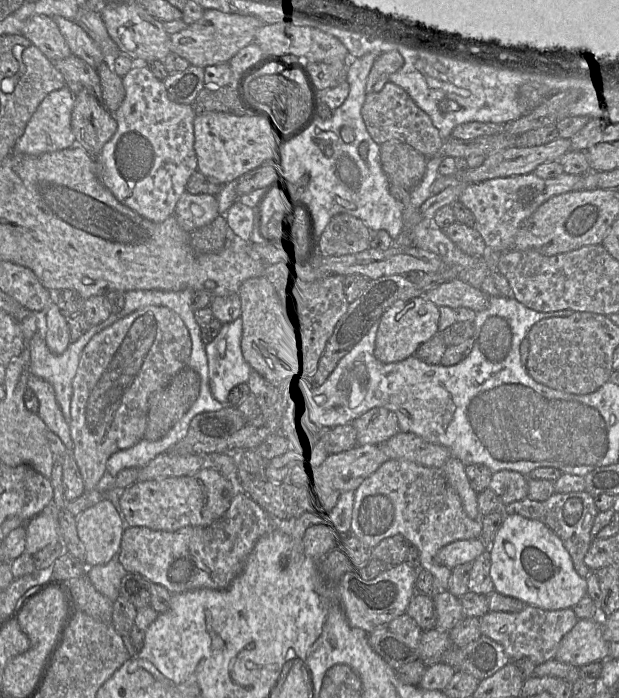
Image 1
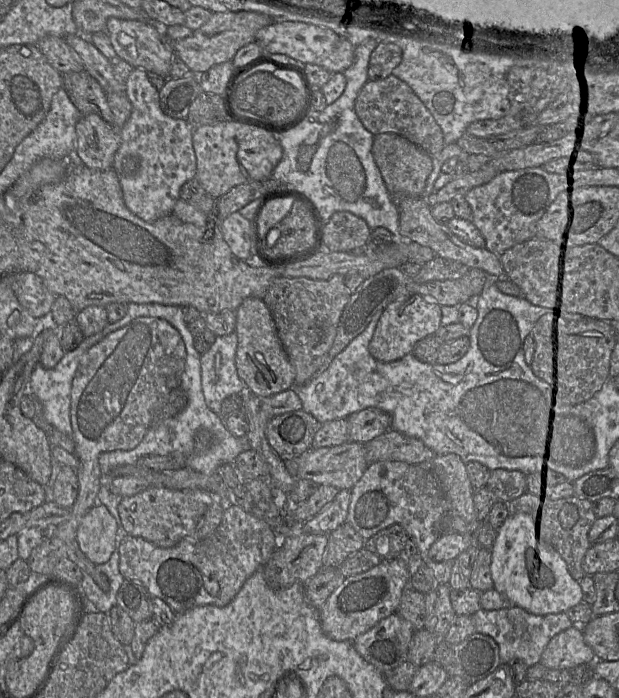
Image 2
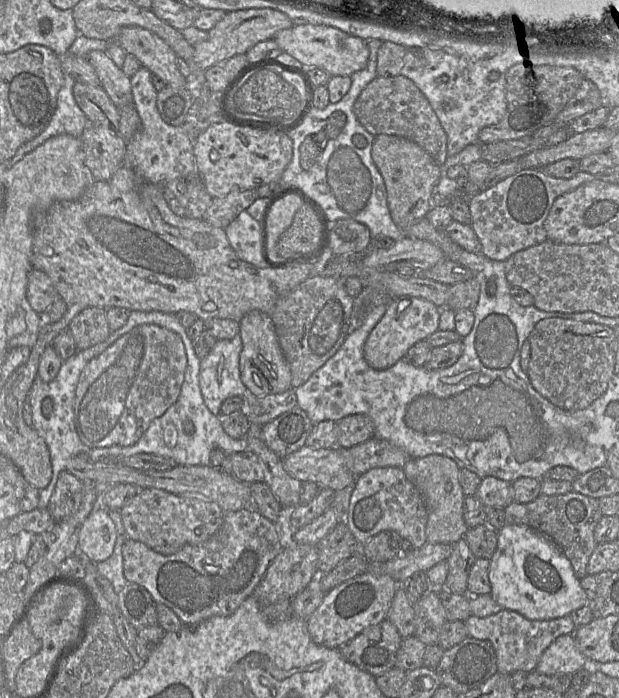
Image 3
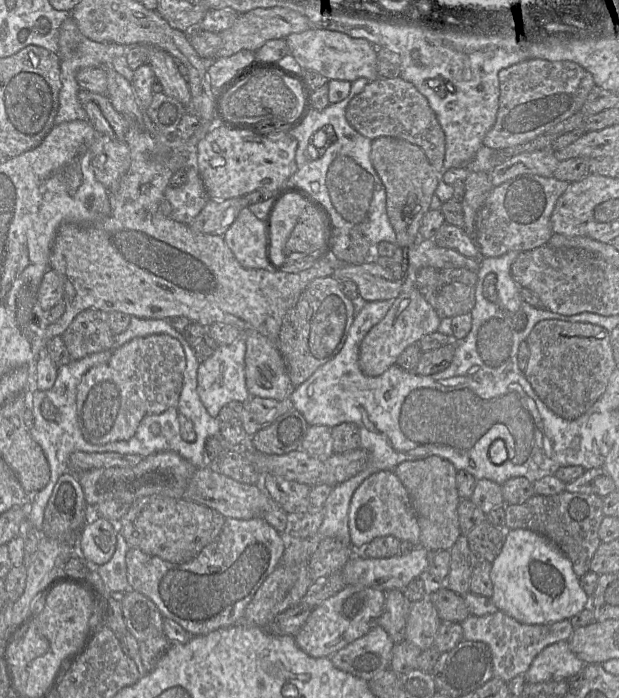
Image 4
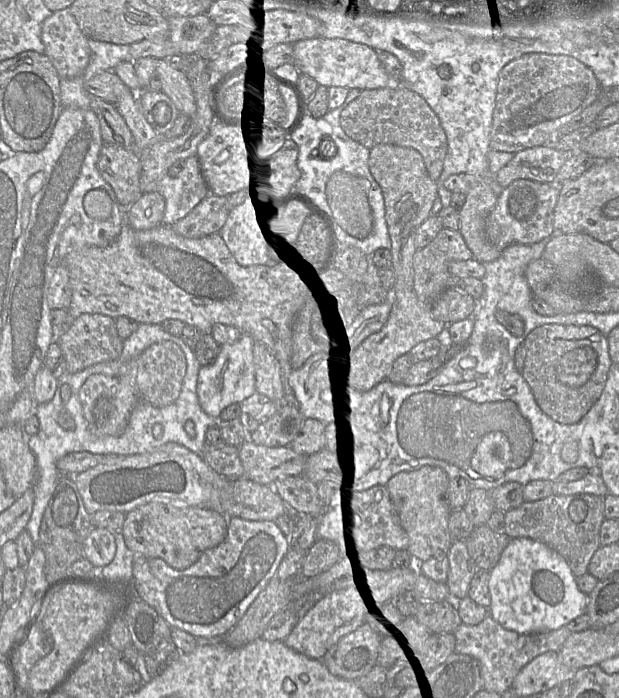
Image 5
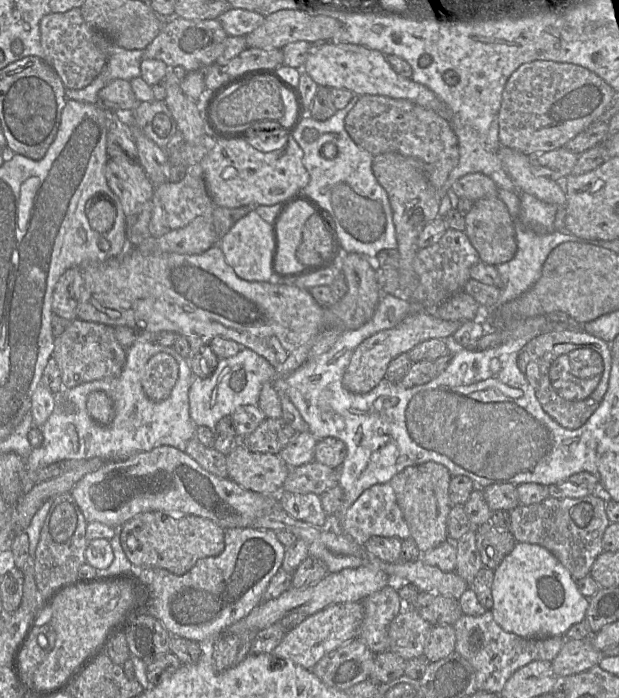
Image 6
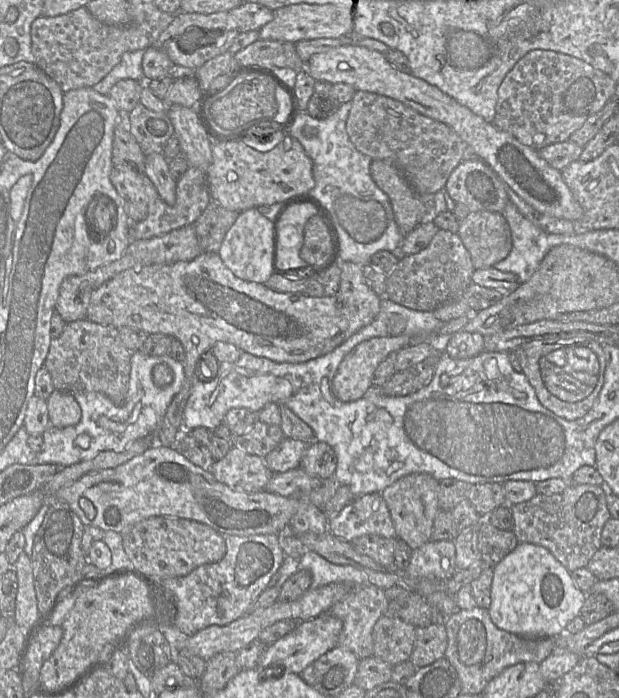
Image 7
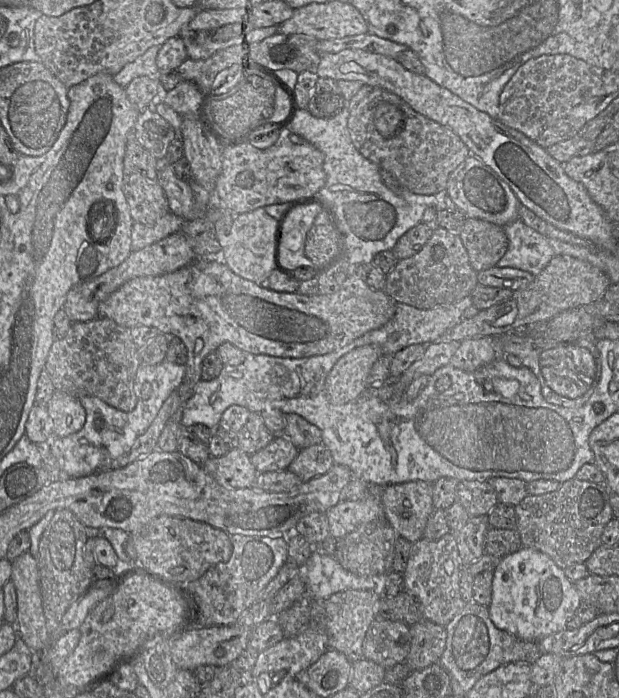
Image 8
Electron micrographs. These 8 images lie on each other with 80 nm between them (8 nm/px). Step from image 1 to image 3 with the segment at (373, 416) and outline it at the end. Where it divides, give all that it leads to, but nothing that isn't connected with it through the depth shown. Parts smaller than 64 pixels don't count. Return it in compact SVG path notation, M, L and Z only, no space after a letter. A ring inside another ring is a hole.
M350 415L339 420L337 424L338 445L340 448L357 446L374 436L374 425L367 415Z

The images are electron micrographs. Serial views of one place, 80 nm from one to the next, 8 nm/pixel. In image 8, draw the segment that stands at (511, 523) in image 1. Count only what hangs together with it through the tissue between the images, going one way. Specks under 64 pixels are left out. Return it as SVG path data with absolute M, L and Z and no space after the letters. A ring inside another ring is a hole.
M527 546L500 559L494 569L489 618L500 630L527 641L538 641L543 637L565 630L570 618L576 615L581 597L574 585L548 555Z

